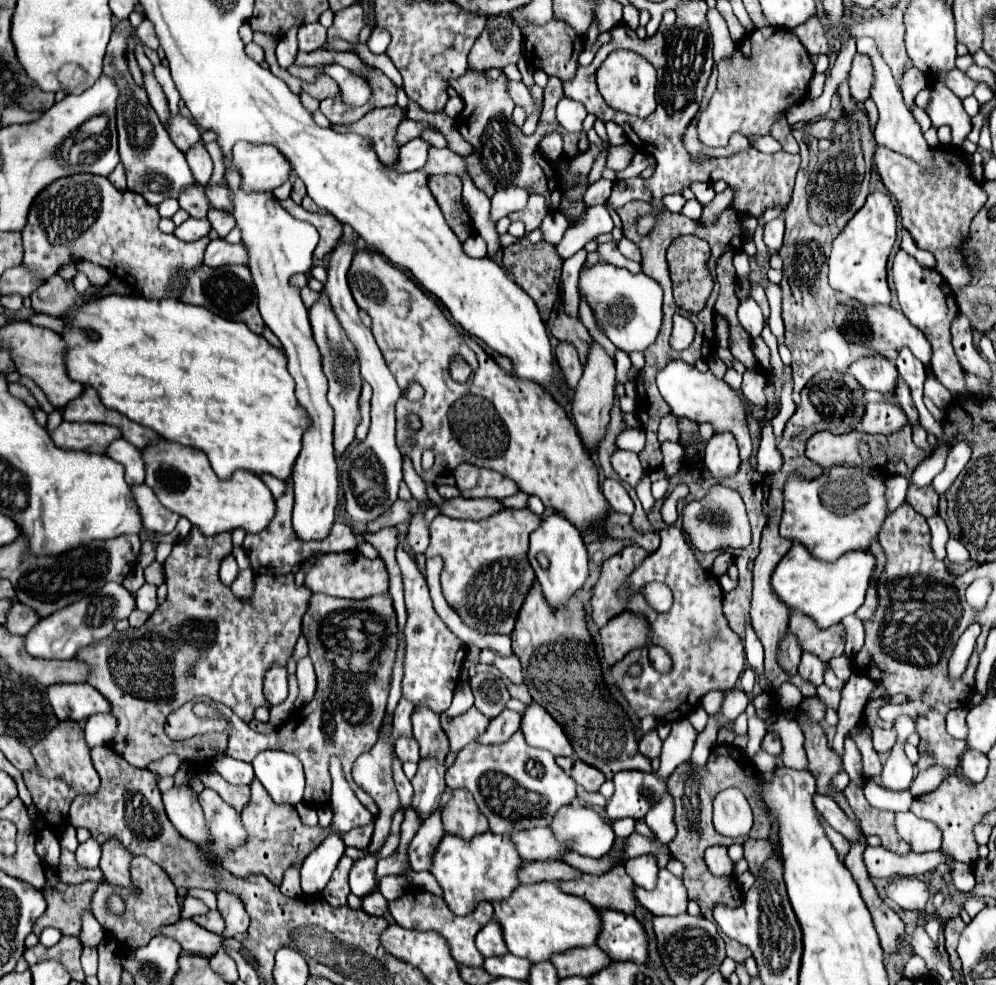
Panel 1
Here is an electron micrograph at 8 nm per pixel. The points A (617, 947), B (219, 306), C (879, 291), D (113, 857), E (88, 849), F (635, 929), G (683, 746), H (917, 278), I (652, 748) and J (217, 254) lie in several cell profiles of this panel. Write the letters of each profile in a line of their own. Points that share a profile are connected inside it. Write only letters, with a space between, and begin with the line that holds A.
A F
B
C
D
E
G
H
I
J

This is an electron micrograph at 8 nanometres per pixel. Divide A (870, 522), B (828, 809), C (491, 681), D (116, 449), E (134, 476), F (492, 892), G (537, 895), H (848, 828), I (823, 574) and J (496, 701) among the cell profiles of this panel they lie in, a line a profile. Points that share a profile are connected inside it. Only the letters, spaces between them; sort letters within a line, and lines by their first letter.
A
B H
C J
D E
F
G
I

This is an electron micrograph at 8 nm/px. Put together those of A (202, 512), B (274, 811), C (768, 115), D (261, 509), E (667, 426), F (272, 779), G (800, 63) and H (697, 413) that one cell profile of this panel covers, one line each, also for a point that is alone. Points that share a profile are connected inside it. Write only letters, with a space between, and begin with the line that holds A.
A D
B
C G
E
F
H

